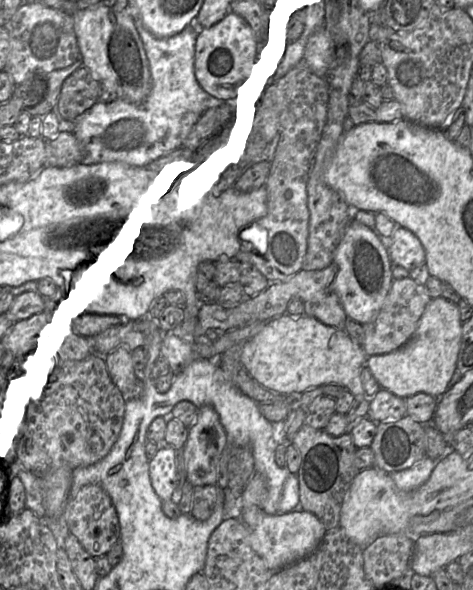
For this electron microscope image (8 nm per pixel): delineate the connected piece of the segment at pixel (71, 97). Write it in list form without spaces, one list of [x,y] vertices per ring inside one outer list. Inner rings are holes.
[[[81,67],[63,84],[57,105],[59,117],[77,122],[100,102],[101,93],[102,84],[87,68]]]

